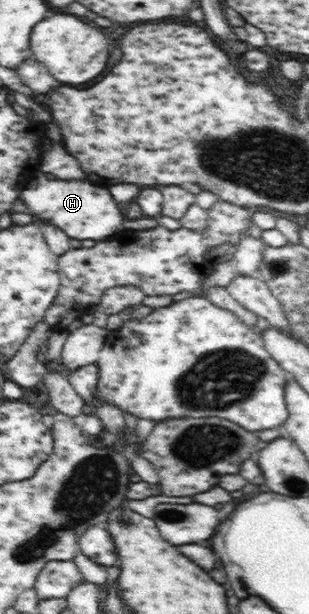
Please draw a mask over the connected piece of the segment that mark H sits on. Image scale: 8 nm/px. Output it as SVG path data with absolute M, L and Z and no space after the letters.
M38 170L24 183L20 197L34 217L54 223L72 239L90 239L100 242L122 231L122 225L124 225L118 203L112 199L110 191L104 187L90 185L88 181L64 181L64 179L52 181L52 179L46 179Z

